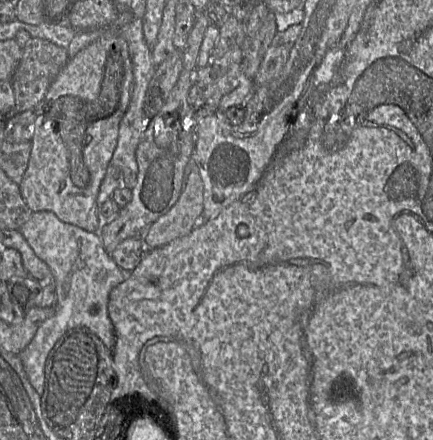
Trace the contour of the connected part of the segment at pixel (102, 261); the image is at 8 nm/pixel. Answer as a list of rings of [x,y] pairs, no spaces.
[[[33,212],[28,221],[19,228],[19,232],[26,239],[36,256],[50,268],[56,289],[54,315],[40,325],[31,342],[19,354],[31,385],[39,395],[42,395],[45,389],[45,366],[48,355],[57,341],[69,330],[76,327],[86,327],[109,350],[114,349],[116,334],[108,314],[109,294],[115,286],[129,278],[131,271],[123,270],[115,263],[111,255],[105,250],[98,233],[91,233],[78,226],[62,222],[53,212]]]

